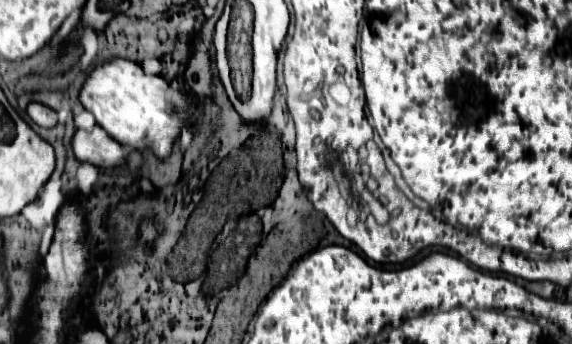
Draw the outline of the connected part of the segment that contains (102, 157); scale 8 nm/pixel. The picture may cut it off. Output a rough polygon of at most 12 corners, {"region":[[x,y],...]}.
{"region":[[98,125],[78,129],[72,149],[102,169],[126,163],[122,145]]}

